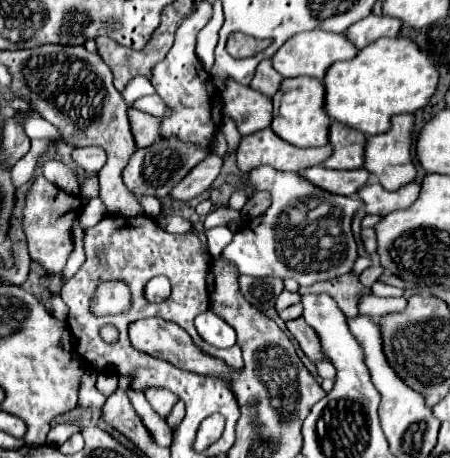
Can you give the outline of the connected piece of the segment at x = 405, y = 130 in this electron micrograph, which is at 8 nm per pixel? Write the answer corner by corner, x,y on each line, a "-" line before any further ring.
399,115
391,117
391,129
385,133
379,133
375,137
367,137
365,143
365,163
363,167
387,189
395,191
415,179
415,167
409,157
409,145
411,145
411,129
413,129
413,115

